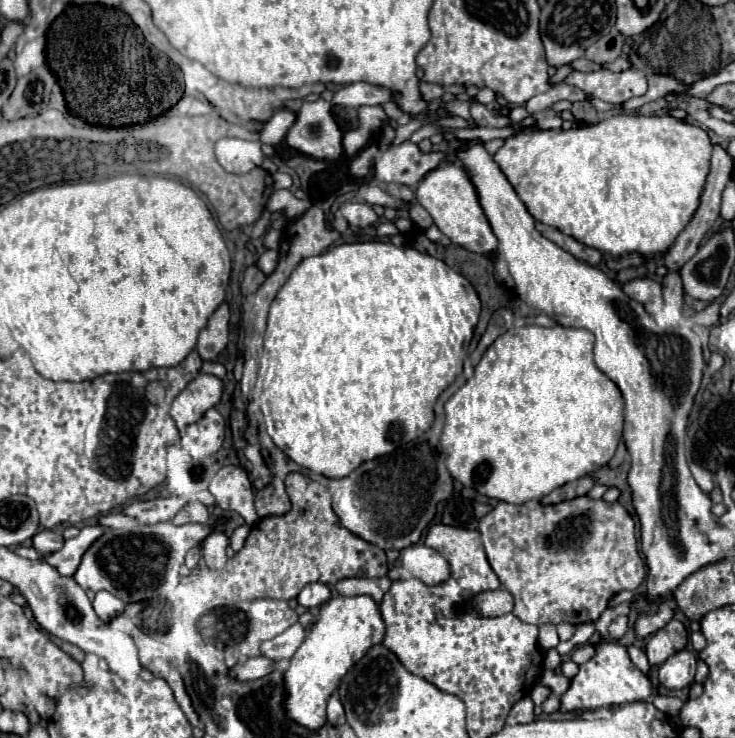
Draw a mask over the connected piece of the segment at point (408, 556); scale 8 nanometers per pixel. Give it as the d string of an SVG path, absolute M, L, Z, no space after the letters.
M421 543L403 549L399 561L413 577L421 579L425 585L439 585L451 575L449 563L443 559L443 555Z

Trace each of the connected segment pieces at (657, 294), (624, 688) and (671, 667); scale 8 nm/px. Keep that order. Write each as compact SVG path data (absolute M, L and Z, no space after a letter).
M633 279L623 285L623 291L645 305L645 309L653 315L663 307L663 297L661 297L661 285L653 279Z
M597 645L595 655L579 665L579 673L571 679L569 689L561 697L561 713L585 711L597 707L623 705L633 701L645 701L651 695L651 681L637 667L633 667L625 645Z
M683 649L675 655L671 655L661 667L659 667L659 683L667 689L683 689L693 683L697 667L697 657Z

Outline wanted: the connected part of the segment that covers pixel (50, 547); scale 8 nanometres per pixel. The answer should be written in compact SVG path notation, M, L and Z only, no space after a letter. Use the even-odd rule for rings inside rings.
M39 531L35 537L33 537L33 547L41 553L53 553L53 551L59 551L59 547L63 547L65 539L63 535L59 533L53 533L53 531Z

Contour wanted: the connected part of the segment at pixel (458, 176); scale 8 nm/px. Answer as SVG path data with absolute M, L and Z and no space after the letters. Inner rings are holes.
M443 163L435 171L427 173L423 181L415 189L417 201L429 211L433 223L457 245L465 247L467 251L479 253L489 257L497 249L497 237L491 231L491 225L479 205L477 189L469 177L469 173L457 163Z

